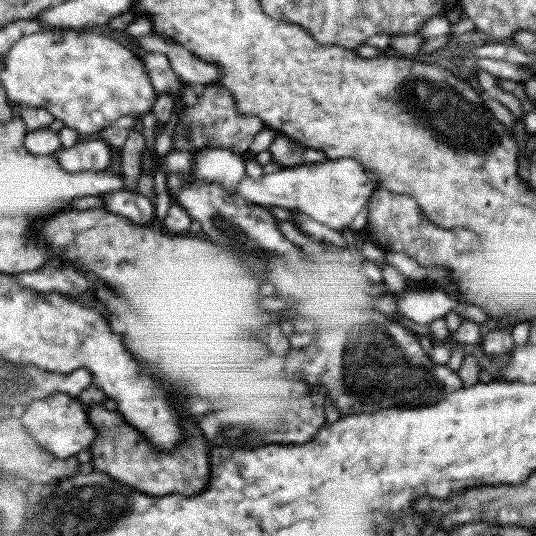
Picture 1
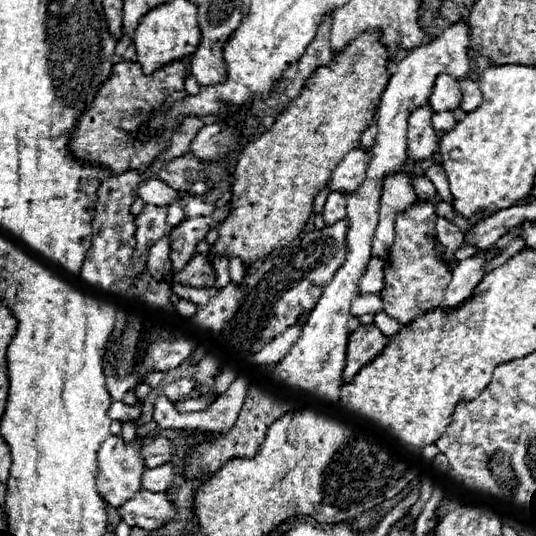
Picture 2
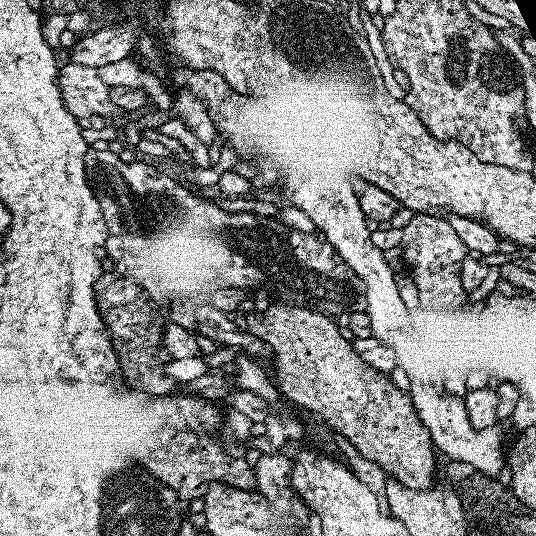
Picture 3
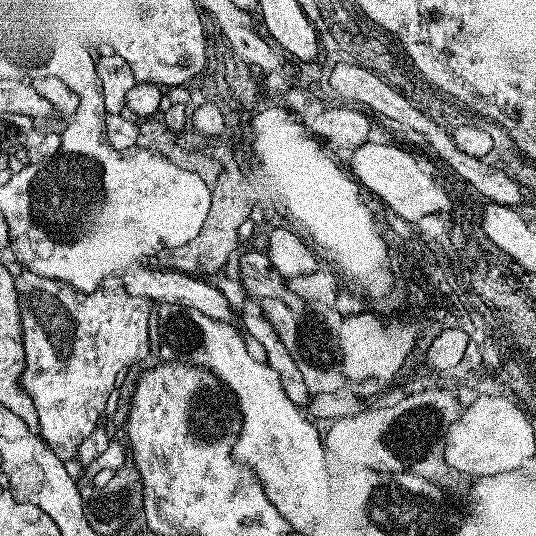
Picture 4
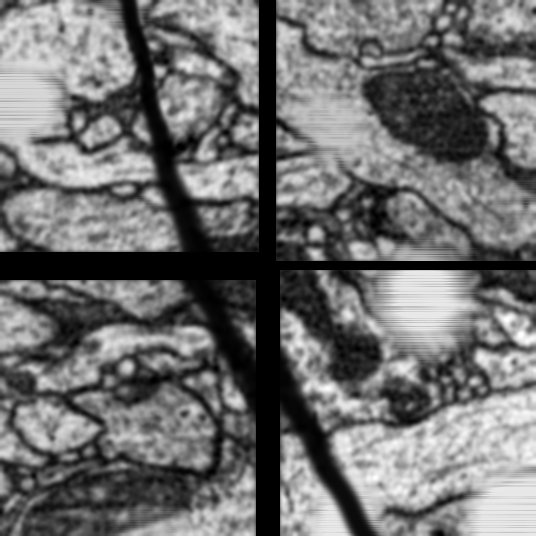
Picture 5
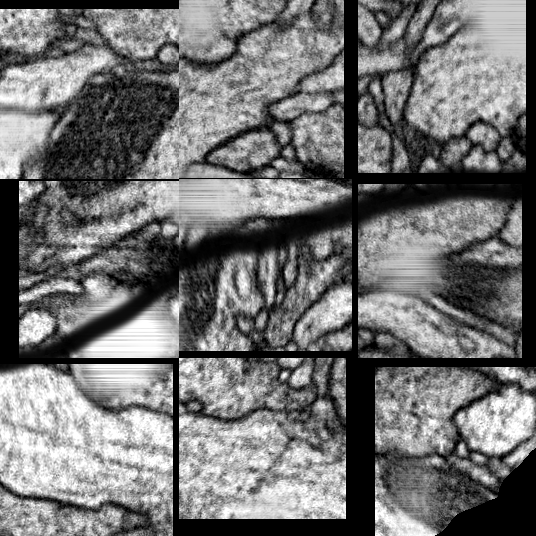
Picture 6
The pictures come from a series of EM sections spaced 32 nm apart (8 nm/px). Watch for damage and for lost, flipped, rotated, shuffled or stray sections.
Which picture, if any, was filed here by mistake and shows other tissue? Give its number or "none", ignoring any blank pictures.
4

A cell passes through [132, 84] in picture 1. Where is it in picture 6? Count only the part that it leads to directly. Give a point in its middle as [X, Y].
[451, 88]

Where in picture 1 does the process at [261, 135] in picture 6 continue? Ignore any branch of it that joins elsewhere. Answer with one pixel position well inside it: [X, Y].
[286, 153]

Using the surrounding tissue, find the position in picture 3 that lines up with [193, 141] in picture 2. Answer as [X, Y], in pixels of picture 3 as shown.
[242, 410]

